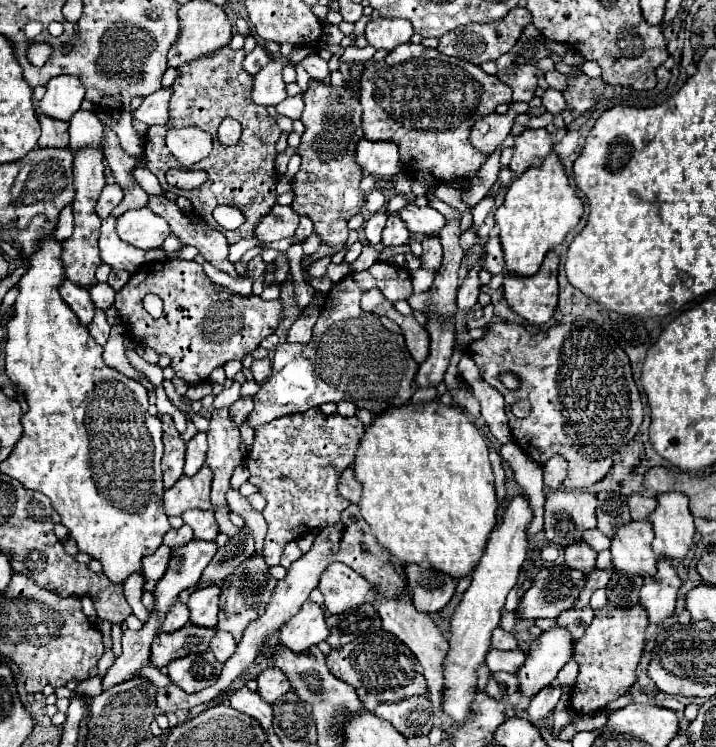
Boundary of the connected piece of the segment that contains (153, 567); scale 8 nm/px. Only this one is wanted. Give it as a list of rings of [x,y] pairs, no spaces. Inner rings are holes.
[[[160,546],[154,554],[142,558],[142,574],[146,582],[158,582],[166,570],[166,564],[170,560],[170,548],[168,546]]]

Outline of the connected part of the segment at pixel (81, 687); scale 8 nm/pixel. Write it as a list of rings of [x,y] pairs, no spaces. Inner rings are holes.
[[[97,675],[95,677],[90,677],[80,682],[77,685],[74,693],[85,695],[88,697],[96,697],[103,692],[102,680],[103,680],[103,675],[102,676]]]

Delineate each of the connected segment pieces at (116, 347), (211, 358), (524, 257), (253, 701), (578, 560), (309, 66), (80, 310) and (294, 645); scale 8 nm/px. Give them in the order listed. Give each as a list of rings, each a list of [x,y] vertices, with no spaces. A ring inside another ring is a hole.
[[[114,324],[112,332],[110,332],[110,338],[106,342],[106,348],[104,348],[104,362],[110,368],[114,368],[114,370],[118,370],[118,372],[122,372],[126,376],[130,376],[134,380],[140,380],[140,378],[144,378],[144,374],[138,372],[128,362],[128,358],[124,354],[124,336],[126,336],[126,328],[122,324]]]
[[[180,258],[150,264],[148,268],[132,274],[128,284],[116,292],[114,306],[120,312],[122,322],[130,328],[132,340],[140,346],[152,348],[160,356],[168,354],[174,374],[186,384],[202,384],[214,368],[252,354],[282,320],[280,300],[264,302],[260,296],[244,298],[234,294],[232,290],[214,284],[198,262]],[[148,274],[158,278],[156,284],[148,282]],[[148,292],[164,300],[164,314],[158,320],[144,310],[142,300]]]
[[[552,152],[542,166],[532,166],[506,190],[502,206],[496,210],[496,224],[500,228],[500,244],[504,250],[504,272],[512,276],[534,276],[544,260],[544,256],[560,246],[566,234],[576,228],[580,216],[584,214],[584,204],[576,196],[574,188],[564,174],[562,162]]]
[[[246,686],[236,690],[230,698],[230,706],[234,710],[240,710],[252,718],[256,718],[264,730],[272,726],[272,706],[266,704],[256,692],[250,692]]]
[[[578,542],[578,544],[568,546],[564,556],[566,556],[566,566],[580,570],[584,576],[588,576],[590,570],[594,570],[596,552],[586,542]]]
[[[310,54],[306,56],[300,66],[314,78],[314,80],[324,80],[326,76],[330,76],[330,68],[328,68],[328,62],[322,60],[318,54]]]
[[[64,280],[60,284],[60,296],[74,310],[74,314],[80,320],[80,324],[88,328],[92,318],[94,318],[94,304],[90,300],[90,292],[80,288],[78,284],[74,284],[70,280]]]
[[[306,600],[300,612],[280,628],[278,636],[280,644],[294,652],[306,652],[310,646],[316,646],[318,642],[326,640],[328,626],[322,608],[316,602]]]

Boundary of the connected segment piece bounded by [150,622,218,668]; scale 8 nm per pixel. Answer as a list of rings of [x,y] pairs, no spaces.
[[[190,622],[186,626],[182,626],[180,630],[162,632],[154,640],[150,662],[154,666],[164,668],[174,658],[182,658],[186,654],[206,652],[208,644],[210,644],[210,640],[214,638],[216,632],[218,632],[216,628],[206,630],[206,628],[200,628],[200,626],[190,626]]]

